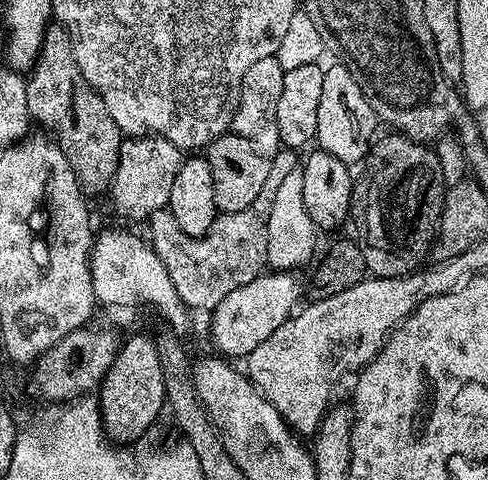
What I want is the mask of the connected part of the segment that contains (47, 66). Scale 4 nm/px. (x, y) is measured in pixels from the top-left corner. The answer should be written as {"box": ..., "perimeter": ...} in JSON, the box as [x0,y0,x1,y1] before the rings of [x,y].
{"box":[25,23,123,195],"perimeter":[[[53,23],[45,30],[45,43],[25,86],[30,118],[55,138],[63,155],[67,155],[67,163],[71,163],[82,190],[89,195],[104,194],[119,167],[123,134],[115,119],[111,119],[107,103],[103,103],[87,79],[83,79],[69,33],[62,25]]]}

